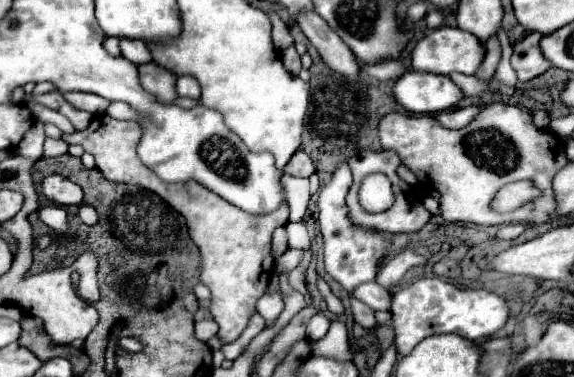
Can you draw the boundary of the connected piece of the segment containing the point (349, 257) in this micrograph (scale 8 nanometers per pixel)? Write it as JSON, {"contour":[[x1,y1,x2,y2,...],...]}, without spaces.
{"contour":[[340,163,334,169,330,181,318,193,318,223,322,229,322,237,324,237,326,273,330,277,334,277,348,293,352,293,352,289,358,287,360,283,374,281,374,277,378,273,378,265,388,249,388,243,380,237,380,233,366,231,366,229,360,229,350,223,348,209,344,203,344,197,346,197,350,185,352,185,350,167,348,167,348,163]]}

